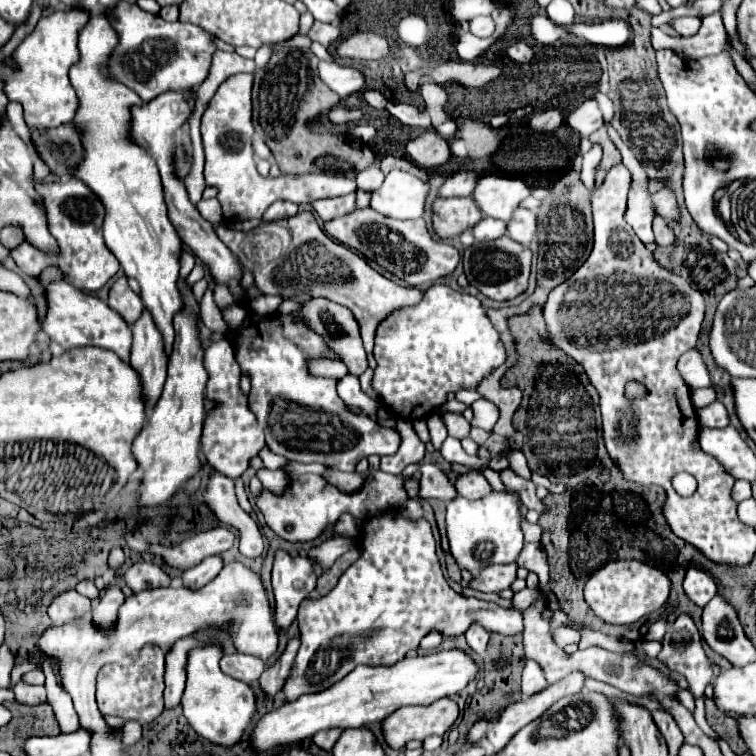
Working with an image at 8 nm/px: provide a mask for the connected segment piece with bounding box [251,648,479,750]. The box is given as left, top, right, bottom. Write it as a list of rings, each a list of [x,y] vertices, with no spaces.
[[[461,648],[435,650],[415,658],[403,658],[395,666],[357,666],[337,686],[317,694],[303,694],[297,702],[287,702],[281,708],[265,714],[251,736],[253,748],[267,750],[273,746],[287,746],[311,738],[317,730],[341,726],[361,728],[381,722],[401,706],[429,706],[439,698],[461,692],[479,674],[479,664]]]

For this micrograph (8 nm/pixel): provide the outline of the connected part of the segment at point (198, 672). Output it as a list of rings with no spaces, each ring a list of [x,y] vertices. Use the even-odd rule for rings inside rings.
[[[217,644],[203,646],[201,650],[193,650],[193,654],[189,654],[189,676],[181,706],[187,722],[201,738],[223,748],[233,748],[241,742],[243,732],[257,712],[257,698],[255,690],[249,684],[221,672],[221,656],[223,652]]]

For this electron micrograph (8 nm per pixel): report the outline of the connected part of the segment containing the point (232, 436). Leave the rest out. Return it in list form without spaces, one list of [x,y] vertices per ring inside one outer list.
[[[227,338],[209,344],[209,348],[205,350],[205,368],[209,372],[205,396],[217,400],[219,408],[215,408],[204,422],[201,450],[213,468],[237,478],[249,468],[249,460],[259,454],[259,450],[265,446],[265,440],[261,428],[257,426],[257,420],[253,418],[253,414],[249,414],[249,406],[245,406],[245,394],[239,390],[241,370],[237,370],[235,350]]]

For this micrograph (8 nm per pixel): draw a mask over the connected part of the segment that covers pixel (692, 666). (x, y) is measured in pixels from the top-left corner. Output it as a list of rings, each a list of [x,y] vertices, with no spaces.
[[[679,614],[667,626],[663,650],[657,656],[665,666],[683,674],[693,696],[703,696],[705,686],[713,680],[711,662],[701,646],[701,636],[689,614]]]

